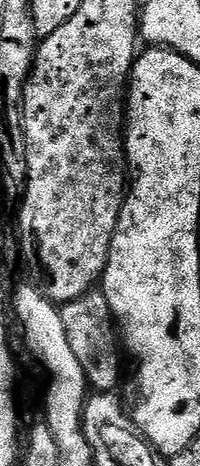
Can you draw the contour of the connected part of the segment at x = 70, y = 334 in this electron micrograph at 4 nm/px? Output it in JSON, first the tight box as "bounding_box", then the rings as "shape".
{"bounding_box":[60,290,122,392],"shape":[[[93,290],[84,296],[72,300],[60,308],[62,326],[66,327],[66,339],[69,340],[70,350],[78,358],[84,368],[91,385],[103,384],[105,391],[112,392],[122,376],[122,360],[120,358],[120,342],[116,331],[116,317],[110,310],[110,302],[103,291]]]}

